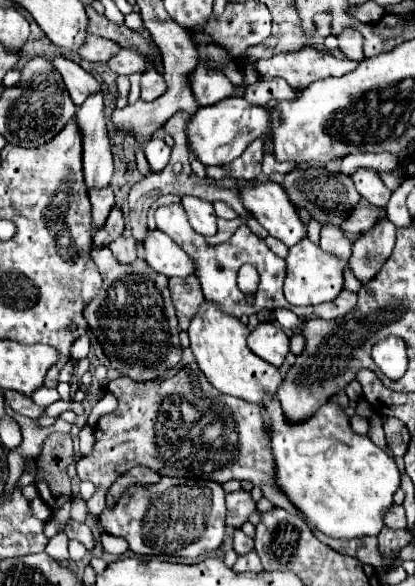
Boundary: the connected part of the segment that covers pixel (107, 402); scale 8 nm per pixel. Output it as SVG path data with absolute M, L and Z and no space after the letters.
M106 391L105 395L101 400L97 402L97 404L94 406L93 410L91 411L87 423L91 427L95 427L97 424L99 417L113 412L118 406L118 401L114 397L113 394Z

